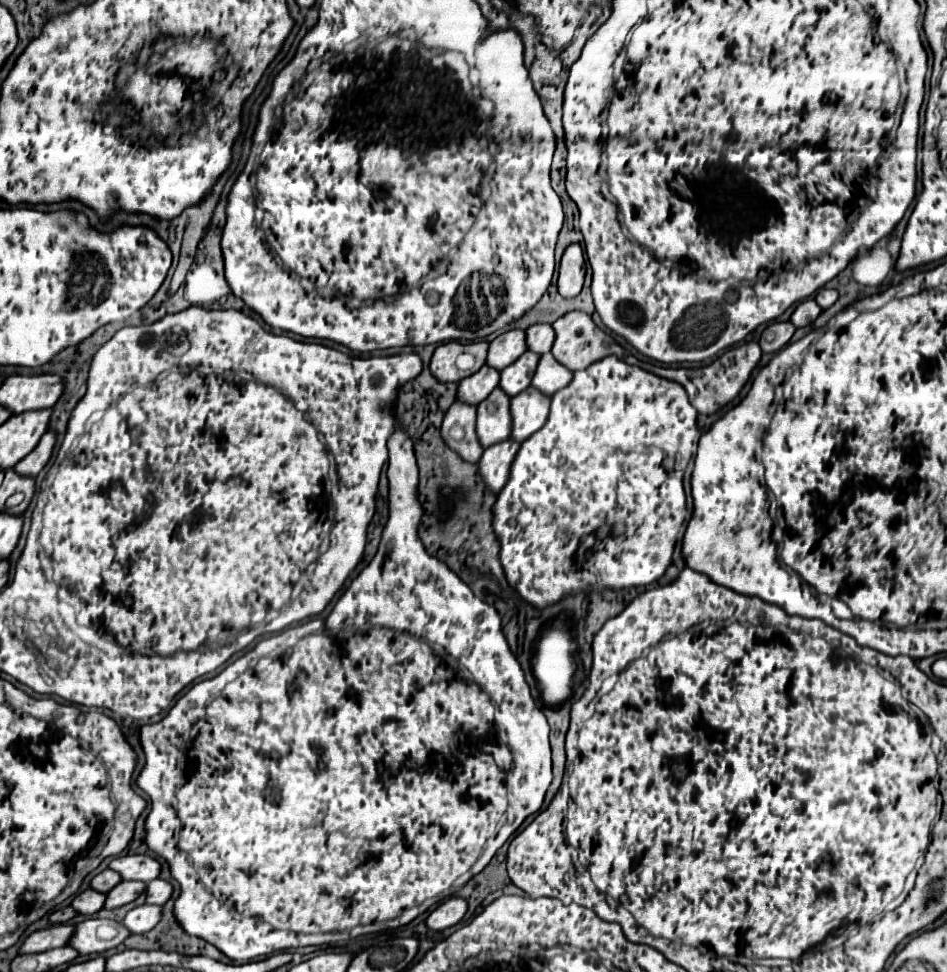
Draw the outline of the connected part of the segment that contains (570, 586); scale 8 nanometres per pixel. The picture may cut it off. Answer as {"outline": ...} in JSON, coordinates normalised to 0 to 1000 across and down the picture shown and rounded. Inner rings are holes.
{"outline":[[[641,366],[624,374],[624,379],[607,383],[605,393],[582,407],[582,424],[578,436],[550,457],[550,463],[546,465],[544,475],[540,479],[540,492],[535,500],[527,506],[527,512],[521,521],[521,543],[529,558],[527,574],[533,584],[537,603],[544,605],[559,621],[576,626],[580,621],[586,621],[595,611],[609,609],[615,602],[629,602],[633,608],[636,608],[641,605],[648,607],[683,603],[696,597],[702,591],[704,582],[709,580],[713,556],[723,535],[721,491],[723,481],[727,481],[736,464],[737,454],[734,453],[737,451],[737,443],[736,424],[725,412],[725,403],[721,403],[721,397],[713,395],[711,391],[696,389],[683,381],[677,381],[675,377],[664,377],[652,366]],[[700,527],[709,527],[709,533],[696,533],[700,531]]]}

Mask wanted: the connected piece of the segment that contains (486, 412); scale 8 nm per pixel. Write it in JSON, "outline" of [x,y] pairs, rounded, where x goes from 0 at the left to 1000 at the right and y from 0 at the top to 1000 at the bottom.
{"outline":[[[523,399],[516,409],[504,418],[504,449],[512,461],[540,449],[542,434],[537,418],[540,407],[535,407],[529,399]]]}

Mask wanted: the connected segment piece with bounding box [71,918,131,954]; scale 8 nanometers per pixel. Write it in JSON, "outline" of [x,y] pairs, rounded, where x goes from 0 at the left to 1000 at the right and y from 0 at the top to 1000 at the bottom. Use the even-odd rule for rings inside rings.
{"outline":[[[96,944],[96,947],[81,951],[81,959],[79,959],[79,965],[75,965],[75,973],[79,973],[79,977],[83,977],[86,981],[107,981],[111,977],[126,973],[136,963],[138,963],[138,959],[134,959],[134,955],[126,949]],[[105,953],[121,953],[126,957],[126,961],[119,967],[107,967],[107,965],[102,965]]]}

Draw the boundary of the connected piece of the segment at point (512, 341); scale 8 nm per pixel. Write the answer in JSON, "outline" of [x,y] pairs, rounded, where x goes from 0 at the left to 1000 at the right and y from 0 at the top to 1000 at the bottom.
{"outline":[[[537,340],[518,352],[514,374],[523,381],[531,381],[542,374],[554,360],[554,340]]]}

